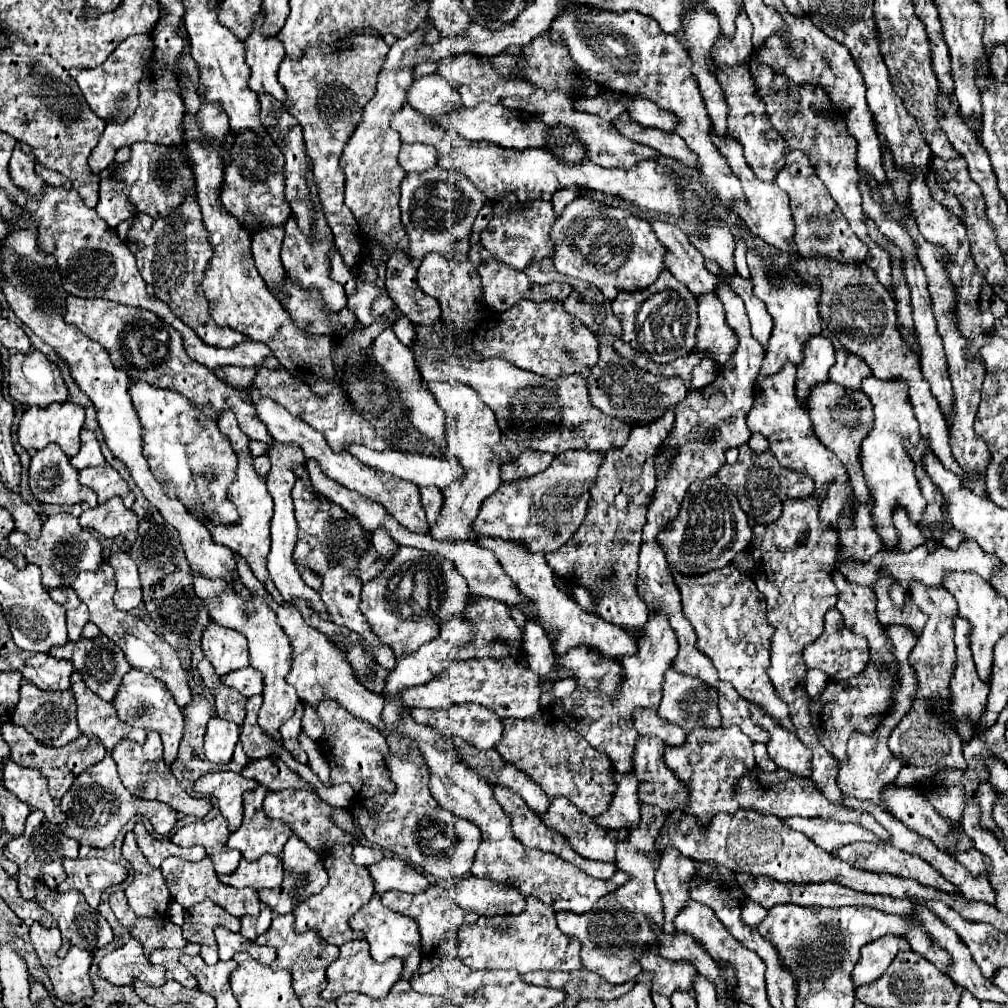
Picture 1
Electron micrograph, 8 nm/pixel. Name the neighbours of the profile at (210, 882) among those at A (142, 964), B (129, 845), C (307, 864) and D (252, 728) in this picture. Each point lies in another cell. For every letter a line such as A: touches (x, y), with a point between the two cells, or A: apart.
A: apart
B: touches (165, 883)
C: touches (259, 899)
D: apart

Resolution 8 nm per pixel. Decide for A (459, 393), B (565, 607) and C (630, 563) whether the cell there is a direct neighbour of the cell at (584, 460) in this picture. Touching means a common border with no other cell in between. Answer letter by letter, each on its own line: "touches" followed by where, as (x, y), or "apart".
A: touches (480, 508)
B: touches (512, 540)
C: touches (586, 508)

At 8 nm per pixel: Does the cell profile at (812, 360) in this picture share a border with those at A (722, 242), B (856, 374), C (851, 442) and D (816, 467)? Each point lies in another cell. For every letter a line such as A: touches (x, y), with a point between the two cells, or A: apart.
A: apart
B: touches (832, 366)
C: touches (811, 391)
D: touches (795, 390)

